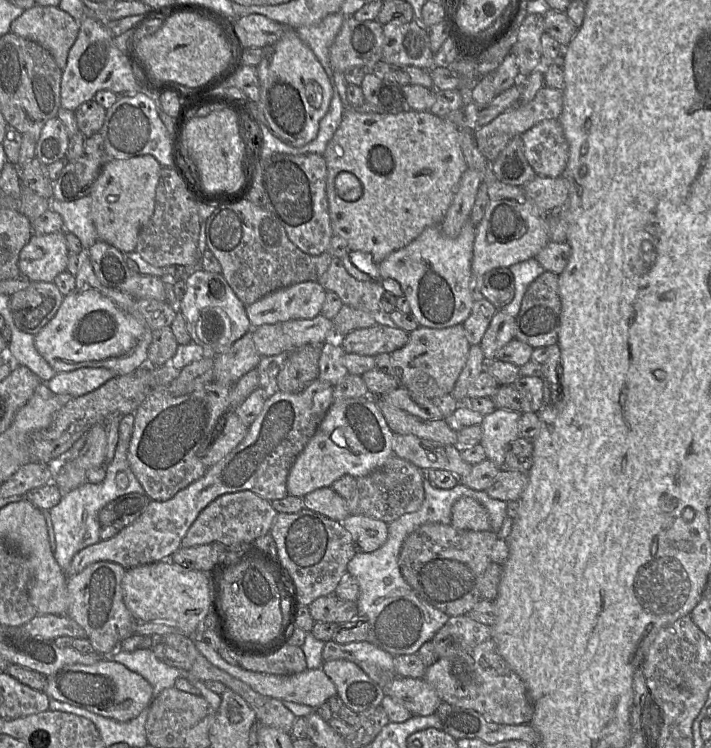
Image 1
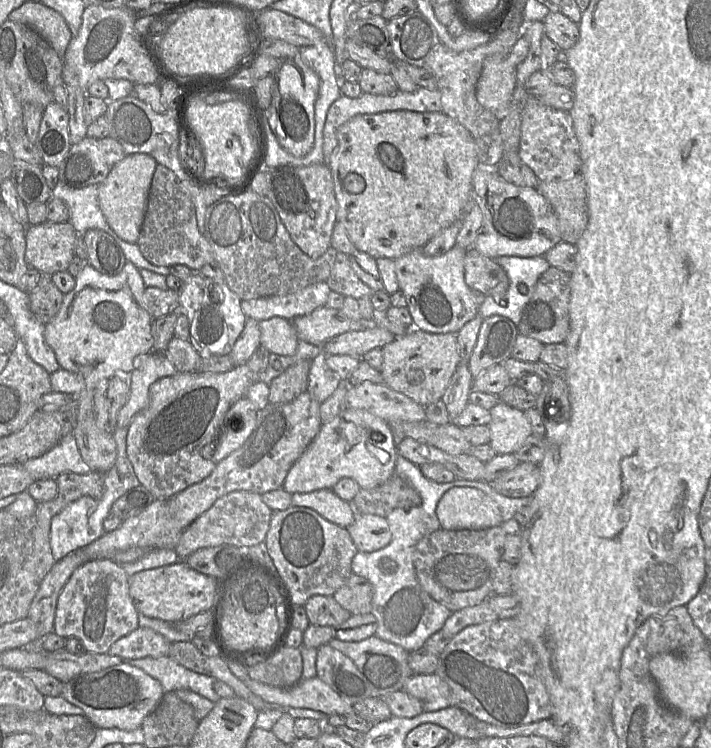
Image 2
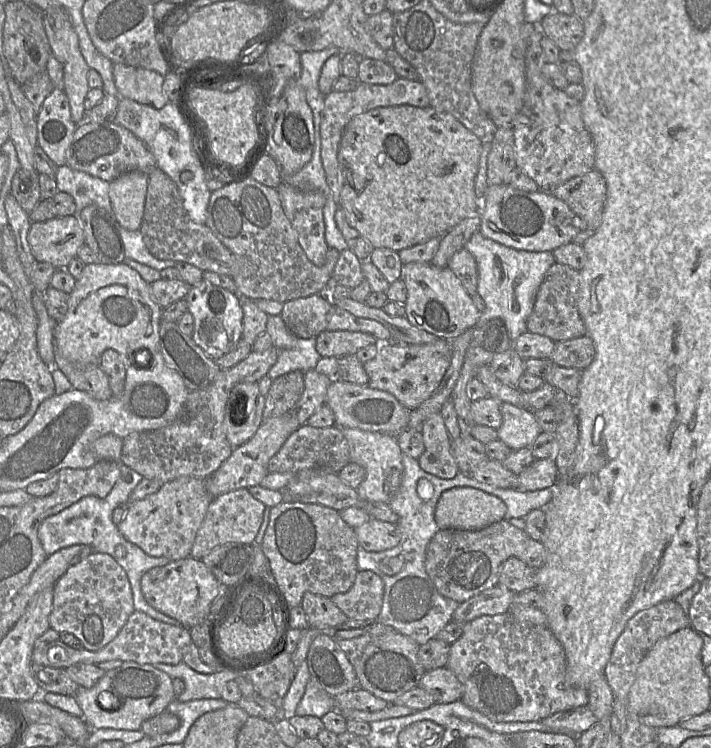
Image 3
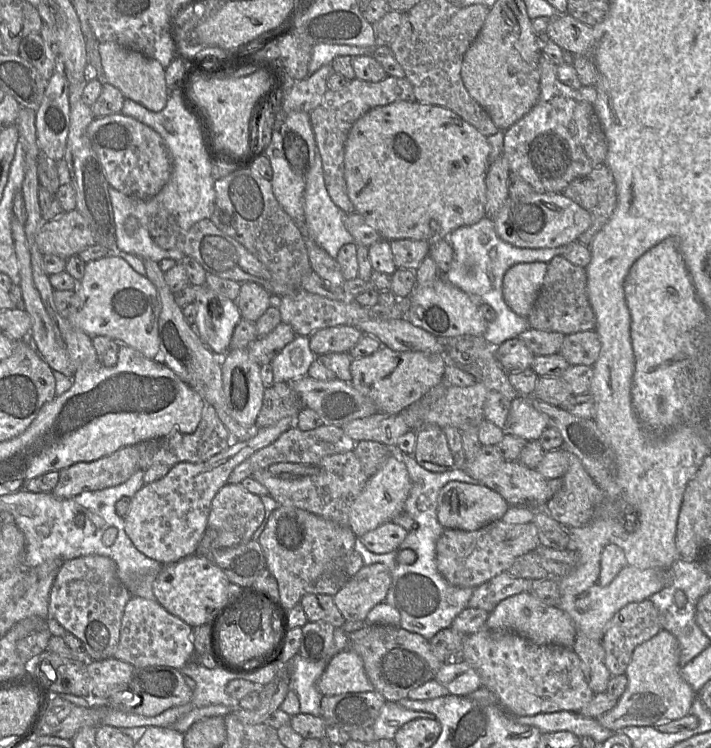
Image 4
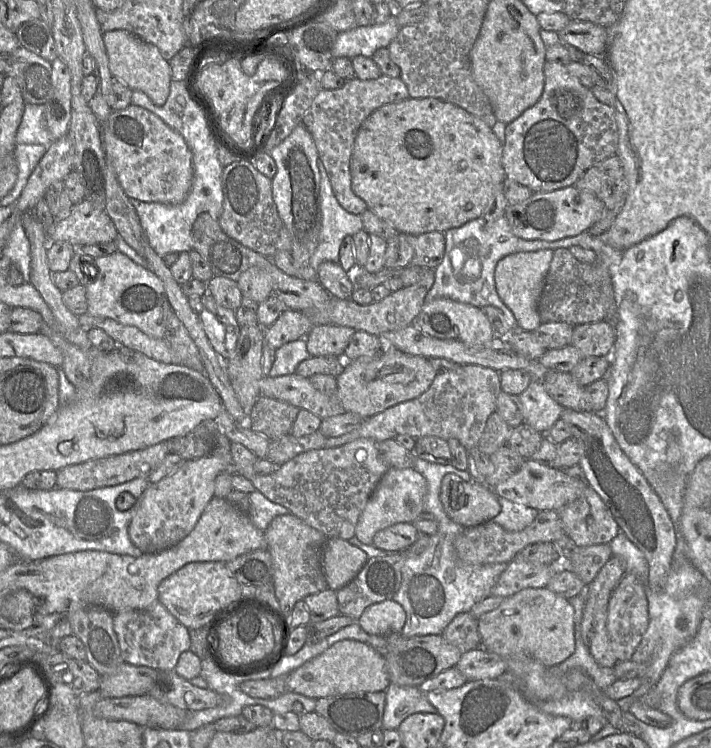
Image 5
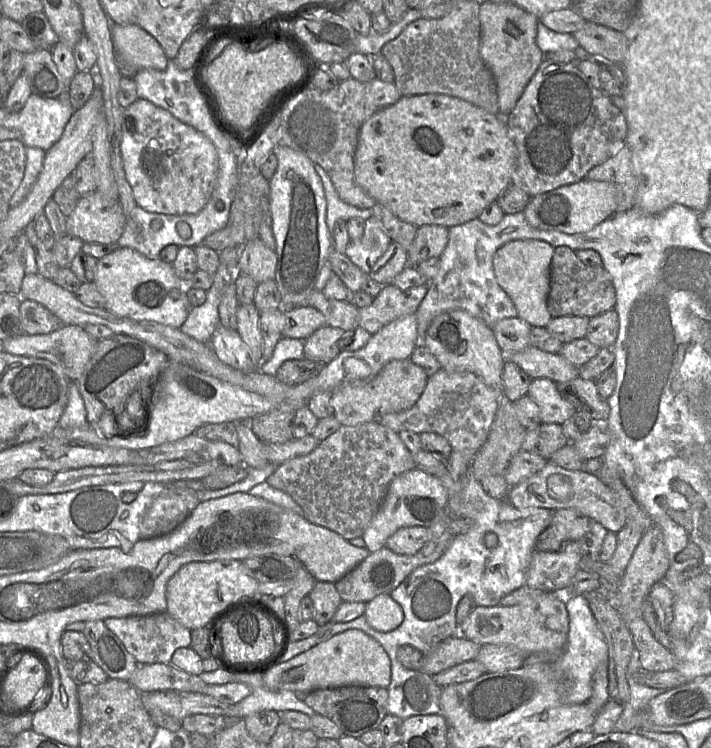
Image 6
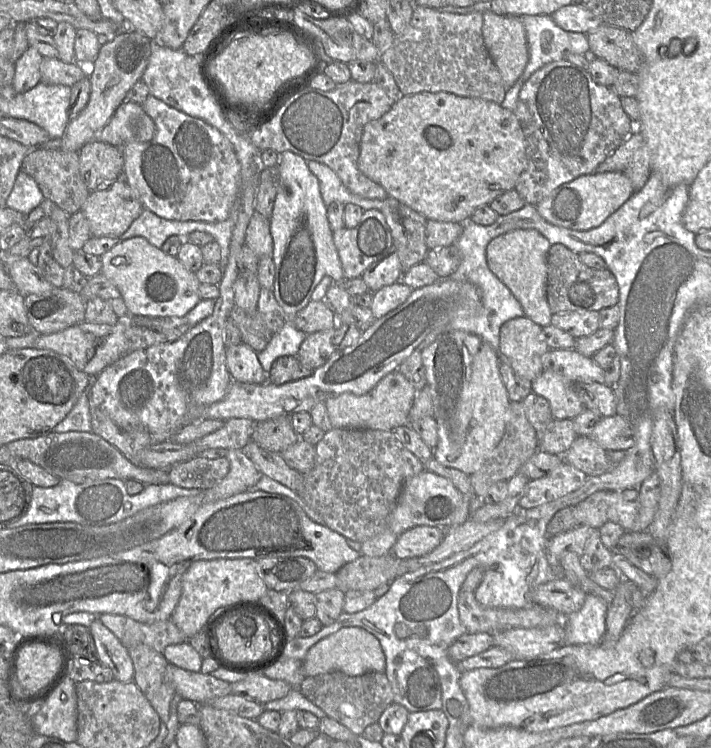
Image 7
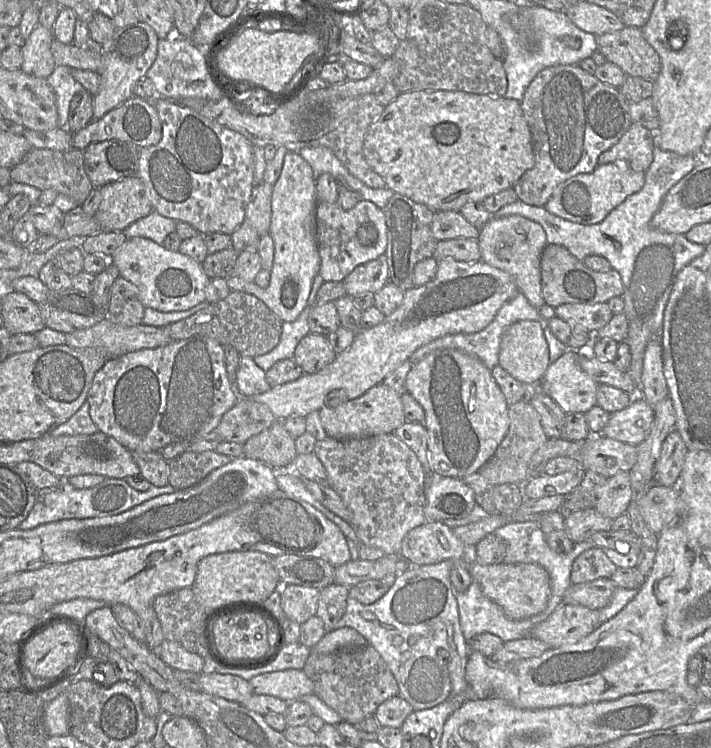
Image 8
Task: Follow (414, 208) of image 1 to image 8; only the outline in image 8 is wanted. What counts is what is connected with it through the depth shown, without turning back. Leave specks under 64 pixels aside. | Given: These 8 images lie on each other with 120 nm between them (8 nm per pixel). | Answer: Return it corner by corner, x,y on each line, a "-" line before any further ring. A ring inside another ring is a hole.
439,90
400,93
395,100
385,107
380,118
369,127
364,140
363,153
373,171
385,180
386,188
425,205
435,213
442,211
460,212
460,209
469,202
483,202
491,195
513,188
521,176
533,168
535,164
531,131
520,102
506,97
492,97
462,91

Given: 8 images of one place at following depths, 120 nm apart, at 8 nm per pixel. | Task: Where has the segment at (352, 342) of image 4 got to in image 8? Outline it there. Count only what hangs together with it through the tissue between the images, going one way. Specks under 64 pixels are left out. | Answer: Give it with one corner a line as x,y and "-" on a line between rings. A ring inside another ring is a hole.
310,332
298,343
293,360
305,374
313,374
331,364
336,355
327,335

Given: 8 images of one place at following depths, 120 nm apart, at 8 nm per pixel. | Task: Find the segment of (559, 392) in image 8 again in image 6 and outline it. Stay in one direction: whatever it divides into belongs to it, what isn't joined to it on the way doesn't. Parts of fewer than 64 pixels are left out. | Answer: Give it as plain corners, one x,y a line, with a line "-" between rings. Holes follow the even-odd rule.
548,378
531,380
528,395
535,401
540,410
541,423
563,424
577,410
564,399
557,389
557,383

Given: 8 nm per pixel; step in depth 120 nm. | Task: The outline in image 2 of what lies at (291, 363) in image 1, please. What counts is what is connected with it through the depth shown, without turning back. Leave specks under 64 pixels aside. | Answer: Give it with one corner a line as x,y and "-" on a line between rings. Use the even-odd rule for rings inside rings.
301,360
289,366
269,384
269,403
293,401
308,387
311,360

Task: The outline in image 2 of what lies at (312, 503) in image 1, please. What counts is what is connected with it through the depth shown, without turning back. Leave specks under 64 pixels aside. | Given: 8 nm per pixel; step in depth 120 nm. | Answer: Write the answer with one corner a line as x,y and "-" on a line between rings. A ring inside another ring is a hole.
323,488
305,493
291,494
293,506
303,506
315,510
322,517
342,527
350,525
347,514
352,514
354,507
341,499
332,489

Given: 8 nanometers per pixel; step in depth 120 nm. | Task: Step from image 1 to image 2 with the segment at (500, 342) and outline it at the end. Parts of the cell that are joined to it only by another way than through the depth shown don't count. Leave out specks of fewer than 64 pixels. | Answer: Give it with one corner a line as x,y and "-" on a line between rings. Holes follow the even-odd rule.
504,316
484,319
468,361
472,377
475,379
485,370
511,358
518,334
518,327

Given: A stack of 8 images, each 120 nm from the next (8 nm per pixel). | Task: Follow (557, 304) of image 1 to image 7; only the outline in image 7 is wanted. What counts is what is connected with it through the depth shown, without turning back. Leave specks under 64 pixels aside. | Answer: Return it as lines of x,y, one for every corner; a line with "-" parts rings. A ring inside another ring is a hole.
553,244
547,257
547,302
552,314
580,311
600,311
617,305
619,286
606,267
593,269
585,265
577,253
563,244

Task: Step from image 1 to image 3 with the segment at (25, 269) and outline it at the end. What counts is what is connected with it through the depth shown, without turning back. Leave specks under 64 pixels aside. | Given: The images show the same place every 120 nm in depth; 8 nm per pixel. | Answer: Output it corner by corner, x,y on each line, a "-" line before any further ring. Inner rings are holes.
77,216
53,217
43,222
32,222
27,240
36,262
65,270
84,244
84,232

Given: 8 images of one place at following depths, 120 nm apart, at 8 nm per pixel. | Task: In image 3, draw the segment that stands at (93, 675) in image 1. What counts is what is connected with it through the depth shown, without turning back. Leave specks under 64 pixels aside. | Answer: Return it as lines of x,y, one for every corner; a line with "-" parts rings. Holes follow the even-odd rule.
125,661
107,671
92,687
79,687
74,698
83,711
83,718
91,729
112,728
139,730
142,723
160,713
176,699
172,678
151,664

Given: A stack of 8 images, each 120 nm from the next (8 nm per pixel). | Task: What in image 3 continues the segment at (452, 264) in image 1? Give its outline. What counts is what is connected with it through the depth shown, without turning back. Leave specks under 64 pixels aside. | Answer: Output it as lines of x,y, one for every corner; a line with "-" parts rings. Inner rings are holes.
431,263
403,264
400,279
407,289
405,317
414,327
446,341
453,341
463,332
476,327
481,313
448,266
439,268

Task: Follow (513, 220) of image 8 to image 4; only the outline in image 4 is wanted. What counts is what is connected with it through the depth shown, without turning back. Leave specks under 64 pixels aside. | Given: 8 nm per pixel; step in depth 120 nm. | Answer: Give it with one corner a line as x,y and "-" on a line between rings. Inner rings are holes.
519,263
510,267
502,284
503,298
519,316
528,318
542,288
548,264

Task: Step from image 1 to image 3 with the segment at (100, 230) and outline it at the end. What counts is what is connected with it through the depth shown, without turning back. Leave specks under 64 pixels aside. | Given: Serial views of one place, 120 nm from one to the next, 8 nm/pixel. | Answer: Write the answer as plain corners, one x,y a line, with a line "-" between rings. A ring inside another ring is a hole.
130,171
109,183
109,198
116,221
135,231
141,227
149,174

